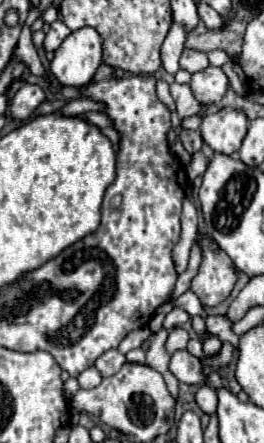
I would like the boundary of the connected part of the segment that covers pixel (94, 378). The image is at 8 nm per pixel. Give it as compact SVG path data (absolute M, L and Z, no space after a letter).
M92 366L92 368L86 368L80 376L78 376L78 382L80 382L80 388L96 388L100 382L102 382L102 374Z

